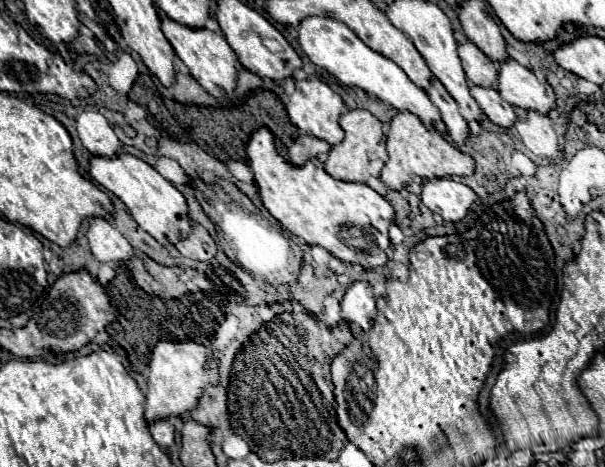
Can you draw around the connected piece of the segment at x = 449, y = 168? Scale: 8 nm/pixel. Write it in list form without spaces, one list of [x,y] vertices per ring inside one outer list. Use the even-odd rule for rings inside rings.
[[[399,111],[393,117],[393,121],[389,123],[387,153],[389,153],[389,163],[383,167],[379,179],[391,191],[405,189],[407,185],[411,185],[411,177],[415,177],[415,175],[421,179],[437,179],[437,177],[451,177],[451,175],[469,177],[475,171],[473,157],[465,155],[461,149],[447,143],[435,129],[425,127],[409,111]]]

